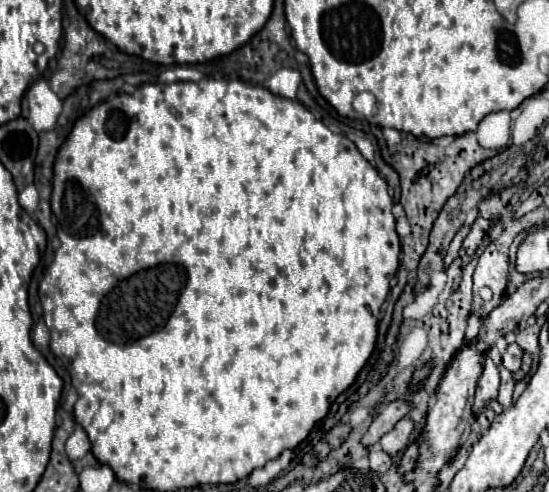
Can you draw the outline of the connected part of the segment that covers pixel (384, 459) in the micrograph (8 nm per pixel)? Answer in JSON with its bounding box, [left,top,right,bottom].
[370,448,392,474]

